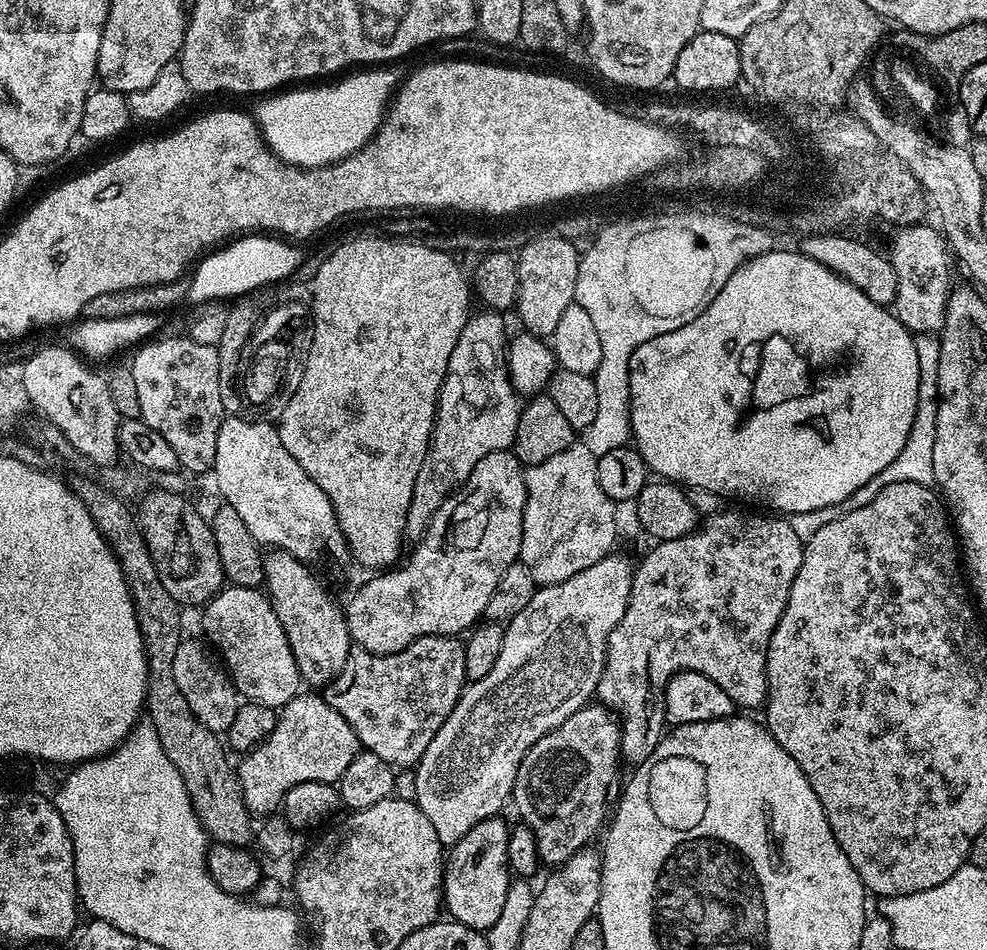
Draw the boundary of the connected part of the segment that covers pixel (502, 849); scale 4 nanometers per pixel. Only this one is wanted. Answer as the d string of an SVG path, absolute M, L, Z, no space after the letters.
M497 814L478 822L455 844L451 845L444 865L442 904L447 915L471 928L487 930L498 922L510 883L508 867L508 833L510 824Z

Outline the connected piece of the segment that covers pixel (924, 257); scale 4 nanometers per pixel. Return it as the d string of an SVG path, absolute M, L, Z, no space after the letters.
M921 222L916 224L910 224L899 229L900 232L892 240L892 253L890 253L890 259L894 268L894 274L896 275L896 302L894 305L894 315L907 326L909 332L913 334L936 334L943 329L944 326L944 311L948 305L948 294L953 287L954 281L952 281L952 268L948 265L950 261L950 249L941 233L937 231L935 227L927 228L927 223Z

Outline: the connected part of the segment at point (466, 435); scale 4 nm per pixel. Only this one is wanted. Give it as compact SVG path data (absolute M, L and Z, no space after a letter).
M494 310L481 311L482 314L471 315L463 326L458 343L451 351L447 363L447 374L436 404L436 417L433 420L432 442L429 445L427 458L418 472L411 495L410 509L407 511L405 535L412 540L419 539L428 528L432 516L445 496L452 492L469 477L474 466L486 456L497 451L507 451L515 445L517 426L522 407L519 395L513 387L507 369L508 333L504 326L505 317Z

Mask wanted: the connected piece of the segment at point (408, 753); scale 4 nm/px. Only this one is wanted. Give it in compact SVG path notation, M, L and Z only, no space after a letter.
M455 635L426 636L418 637L404 649L385 656L353 646L342 670L333 676L332 683L323 689L322 695L331 708L338 710L338 714L350 722L354 734L367 751L378 754L378 758L393 766L415 766L420 763L422 754L426 754L426 746L430 746L436 731L454 710L465 687L464 644Z

